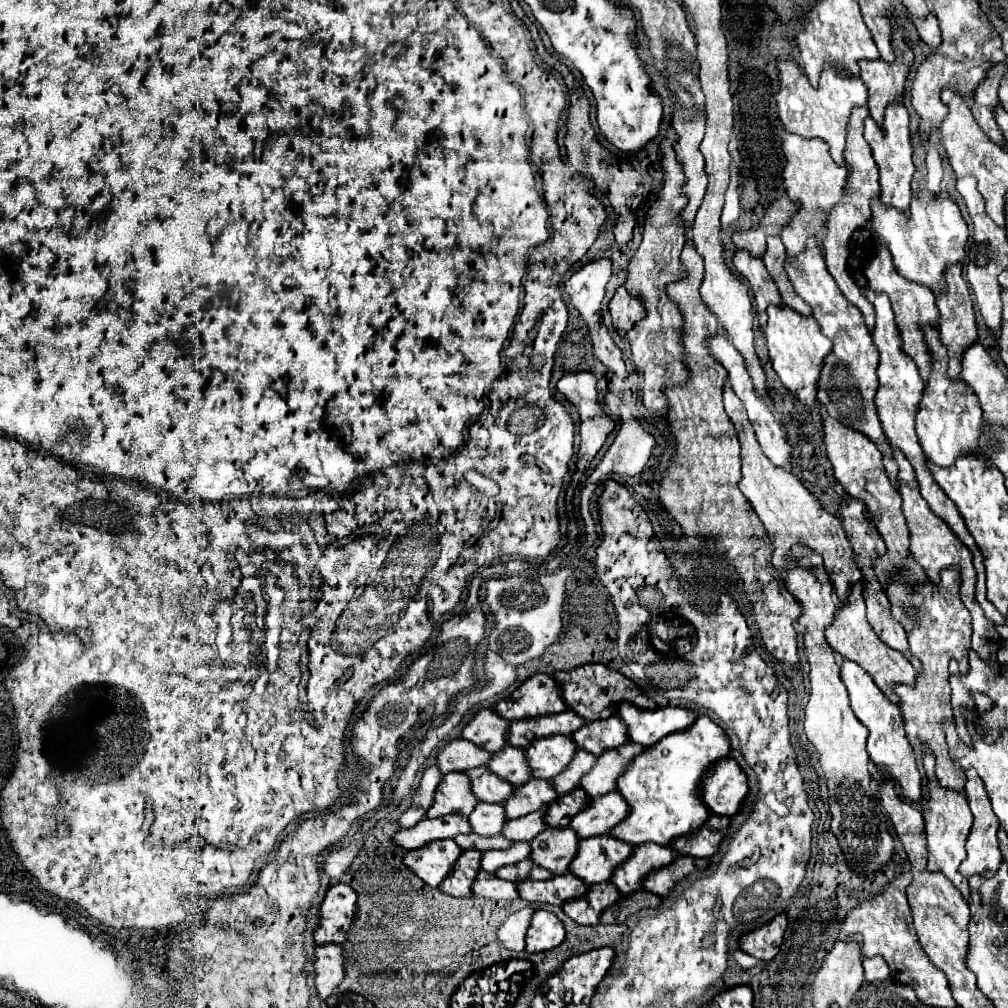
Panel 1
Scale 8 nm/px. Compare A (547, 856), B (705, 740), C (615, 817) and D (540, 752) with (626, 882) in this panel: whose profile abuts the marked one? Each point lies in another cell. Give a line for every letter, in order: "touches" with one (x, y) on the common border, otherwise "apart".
A: apart
B: touches (653, 843)
C: apart
D: apart

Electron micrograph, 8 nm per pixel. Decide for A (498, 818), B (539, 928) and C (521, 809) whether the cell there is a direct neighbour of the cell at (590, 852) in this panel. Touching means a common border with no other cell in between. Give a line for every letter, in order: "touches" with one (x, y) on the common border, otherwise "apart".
A: apart
B: apart
C: apart

